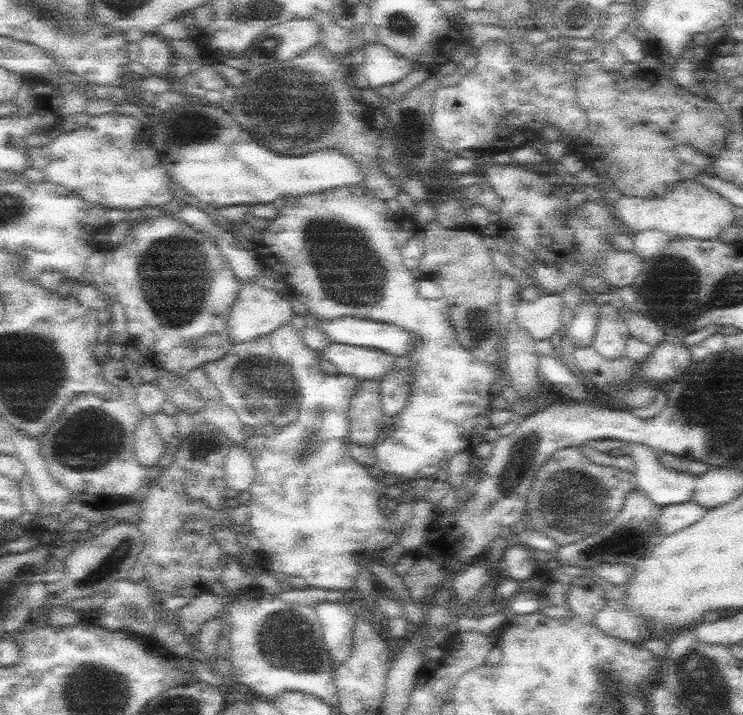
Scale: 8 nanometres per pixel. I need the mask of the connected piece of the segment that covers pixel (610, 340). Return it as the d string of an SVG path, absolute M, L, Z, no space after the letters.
M612 304L602 306L595 339L591 344L598 350L598 354L607 360L623 358L630 337L630 328L620 316L619 309Z

